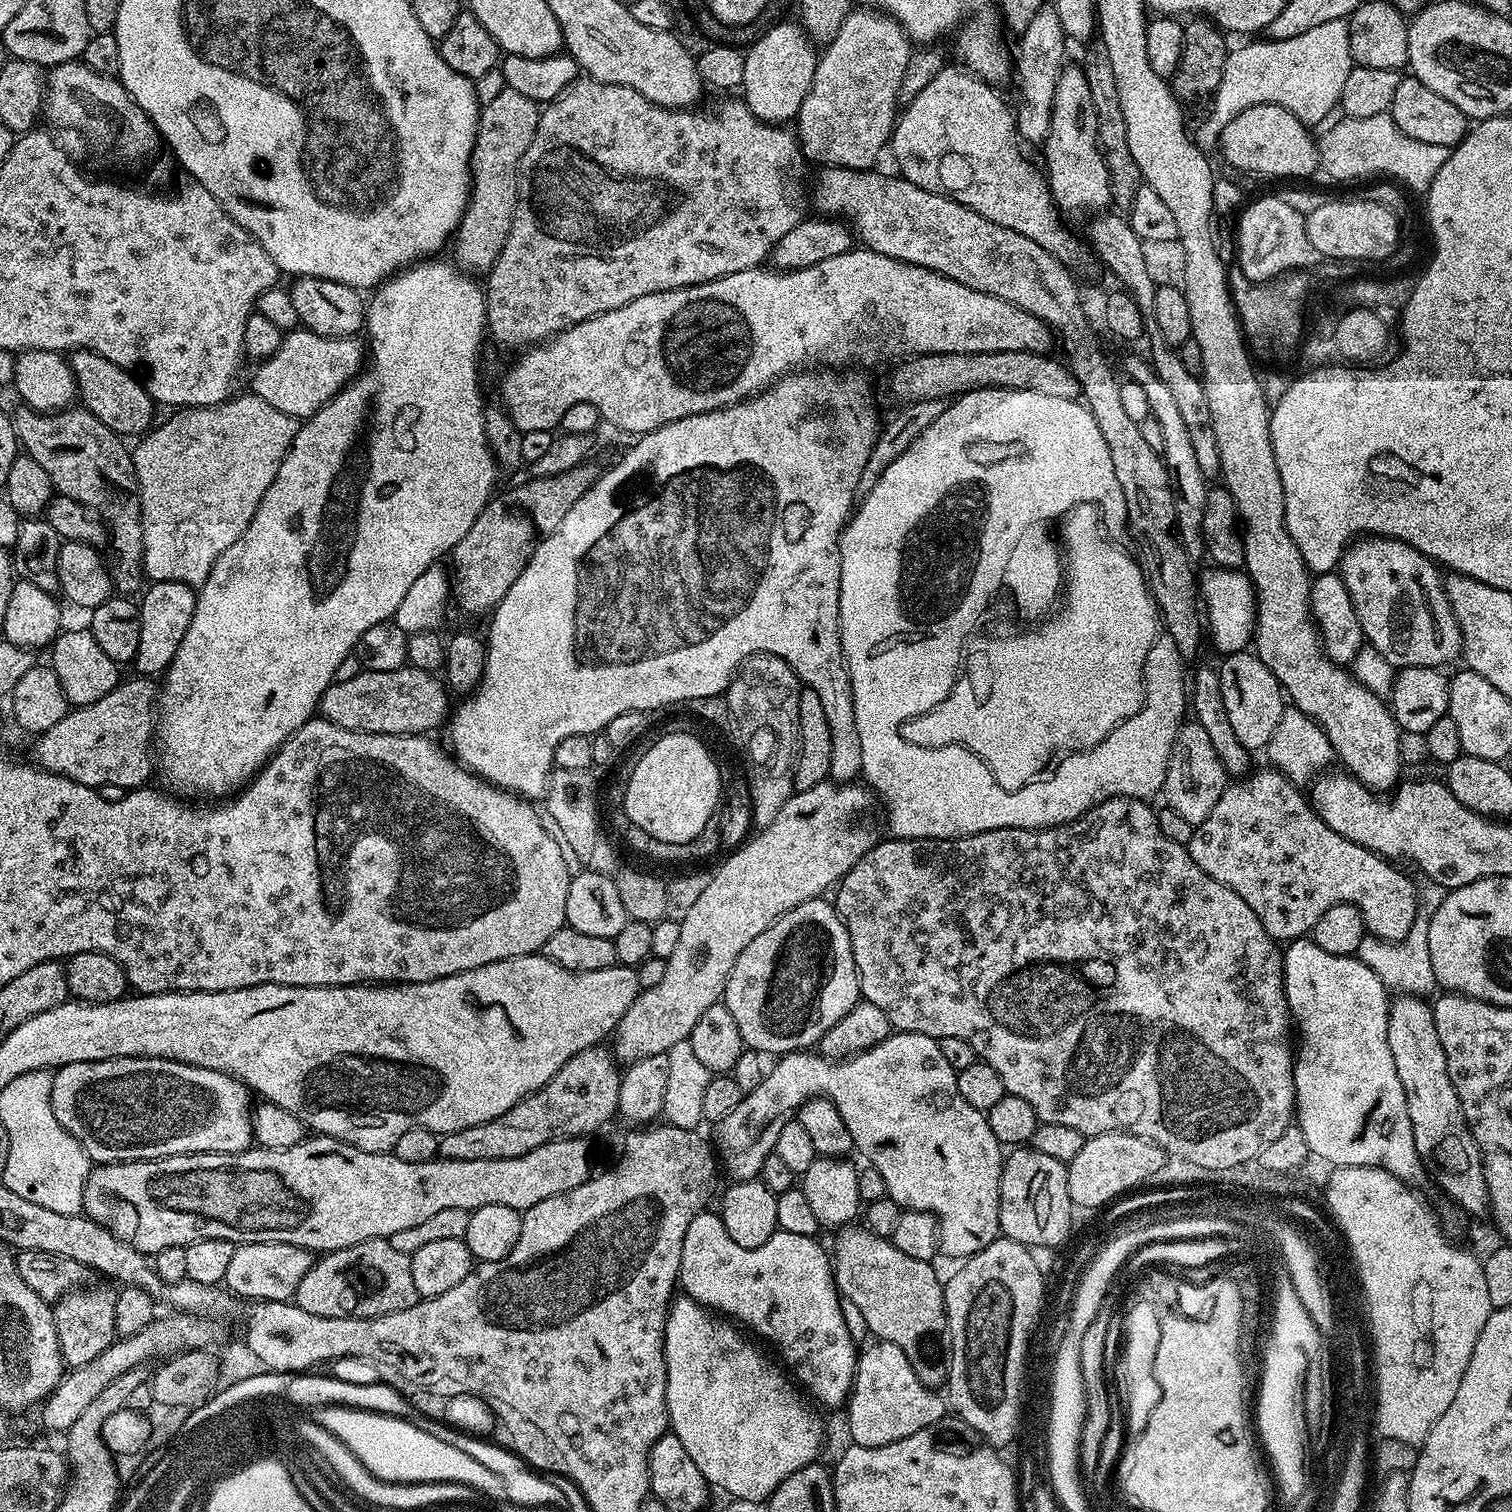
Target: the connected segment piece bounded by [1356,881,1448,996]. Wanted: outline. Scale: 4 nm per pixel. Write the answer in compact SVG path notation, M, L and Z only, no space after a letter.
M1432 881L1421 885L1417 895L1417 914L1410 930L1399 942L1387 942L1368 934L1359 943L1357 959L1370 966L1378 975L1380 981L1389 991L1401 995L1429 995L1428 992L1437 985L1434 978L1434 968L1430 961L1429 922L1434 911L1442 904L1447 896L1447 889Z

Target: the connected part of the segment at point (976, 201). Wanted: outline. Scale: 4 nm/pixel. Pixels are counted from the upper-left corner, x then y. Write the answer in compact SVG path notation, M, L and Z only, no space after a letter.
M946 66L941 72L926 82L922 90L909 104L903 105L890 139L890 152L896 159L899 175L927 192L950 198L994 222L998 226L1006 226L1026 238L1030 242L1038 242L1042 250L1046 250L1064 265L1074 266L1084 256L1084 248L1080 240L1064 228L1062 213L1052 201L1052 191L1048 188L1047 179L1038 176L1027 158L1020 153L1016 118L1013 109L999 96L993 85L987 84L979 76L963 67Z

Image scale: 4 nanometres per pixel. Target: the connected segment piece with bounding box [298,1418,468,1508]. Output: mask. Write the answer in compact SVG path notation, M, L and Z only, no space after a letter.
M304 1418L304 1421L301 1419L298 1424L298 1429L299 1428L301 1438L313 1449L308 1448L311 1449L324 1464L325 1462L328 1463L329 1466L336 1471L336 1474L334 1473L335 1479L339 1481L349 1493L357 1492L362 1499L369 1500L370 1503L377 1504L380 1508L424 1508L427 1504L444 1506L444 1496L464 1496L464 1492L468 1489L464 1484L432 1481L429 1477L424 1477L424 1488L418 1488L418 1486L416 1486L416 1479L414 1478L394 1478L392 1486L388 1486L388 1484L382 1482L382 1476L380 1476L380 1474L370 1472L368 1467L363 1464L363 1461L360 1461L360 1458L352 1458L352 1456L346 1452L344 1440L342 1440L340 1436L337 1436L336 1432L327 1429L325 1425L319 1425L318 1422L314 1422L310 1418Z

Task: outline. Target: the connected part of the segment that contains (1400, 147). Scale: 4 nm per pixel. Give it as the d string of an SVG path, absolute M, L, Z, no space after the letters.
M1383 112L1370 118L1345 116L1342 122L1338 122L1338 126L1334 126L1334 130L1330 130L1330 134L1319 137L1318 151L1319 167L1322 172L1324 168L1325 174L1332 180L1356 180L1359 176L1391 178L1405 189L1413 188L1424 194L1434 180L1434 174L1442 170L1450 149L1434 146L1431 142L1418 142L1418 138L1402 134L1402 130L1398 130L1398 122L1394 122L1388 112Z

